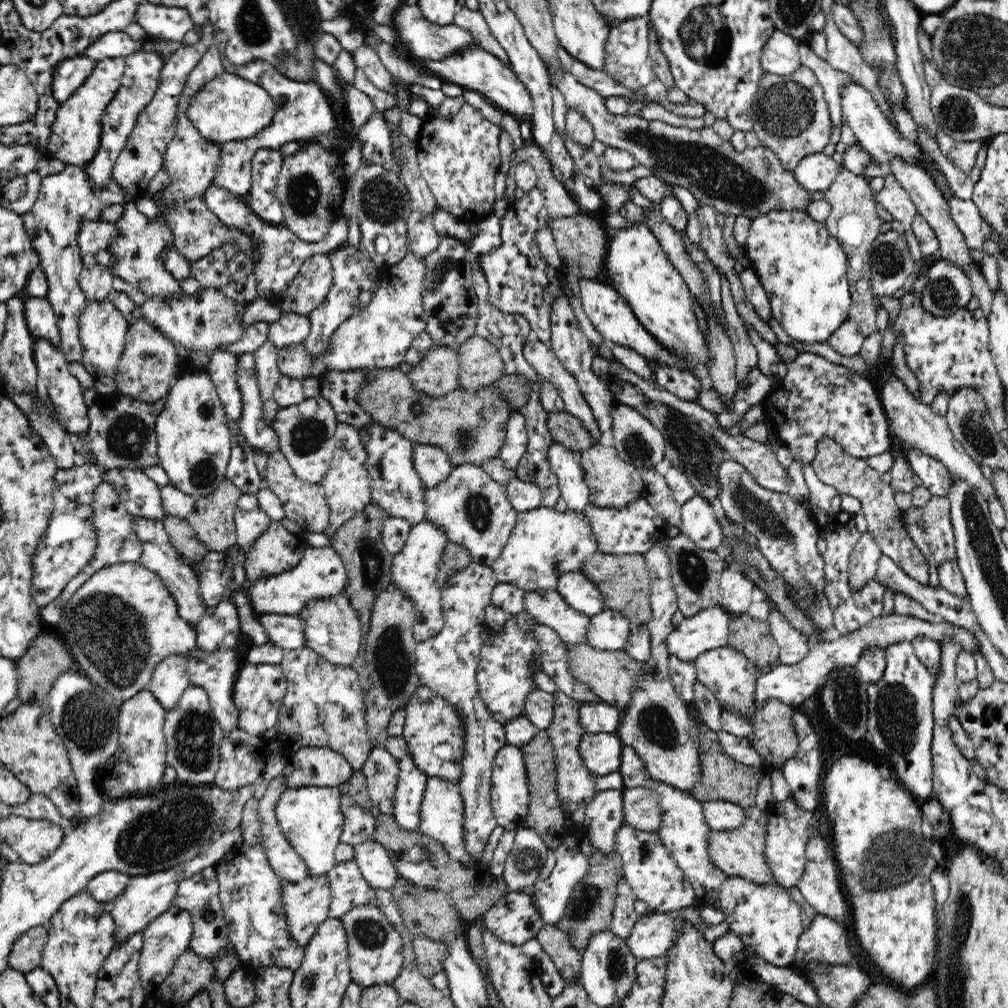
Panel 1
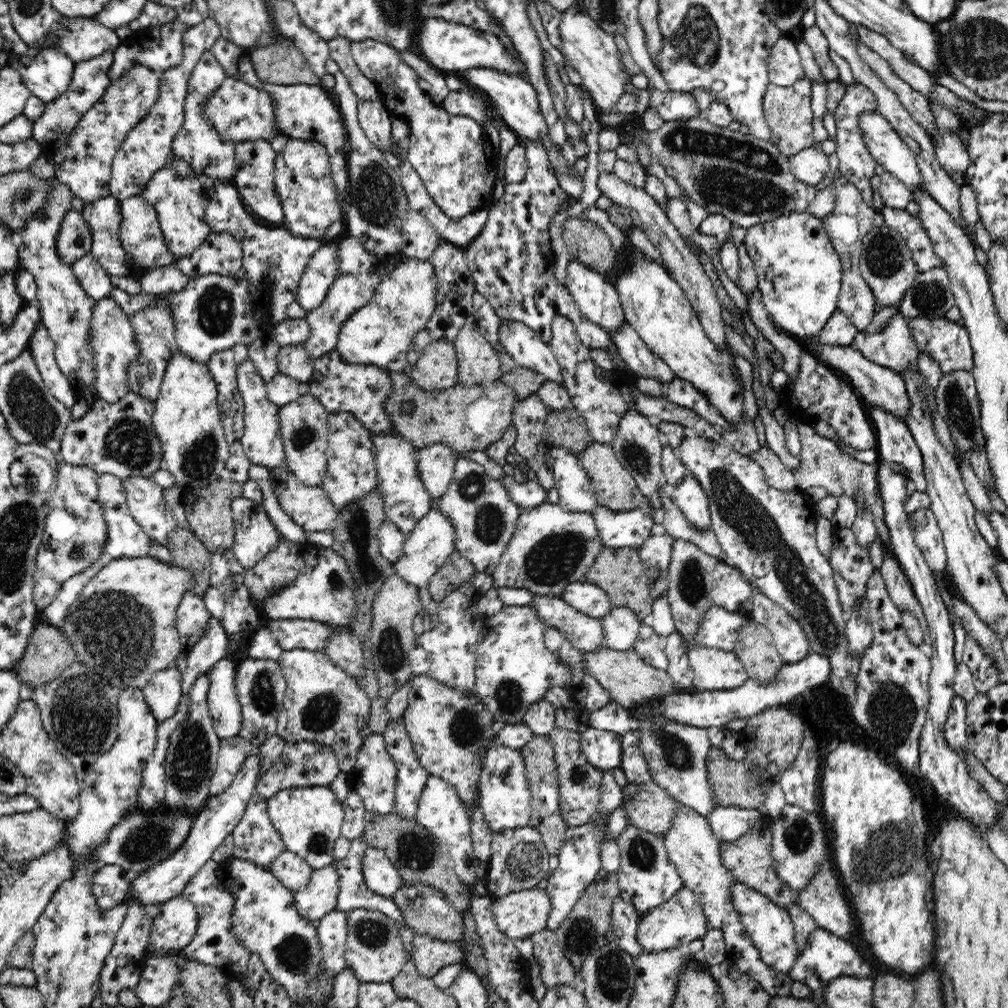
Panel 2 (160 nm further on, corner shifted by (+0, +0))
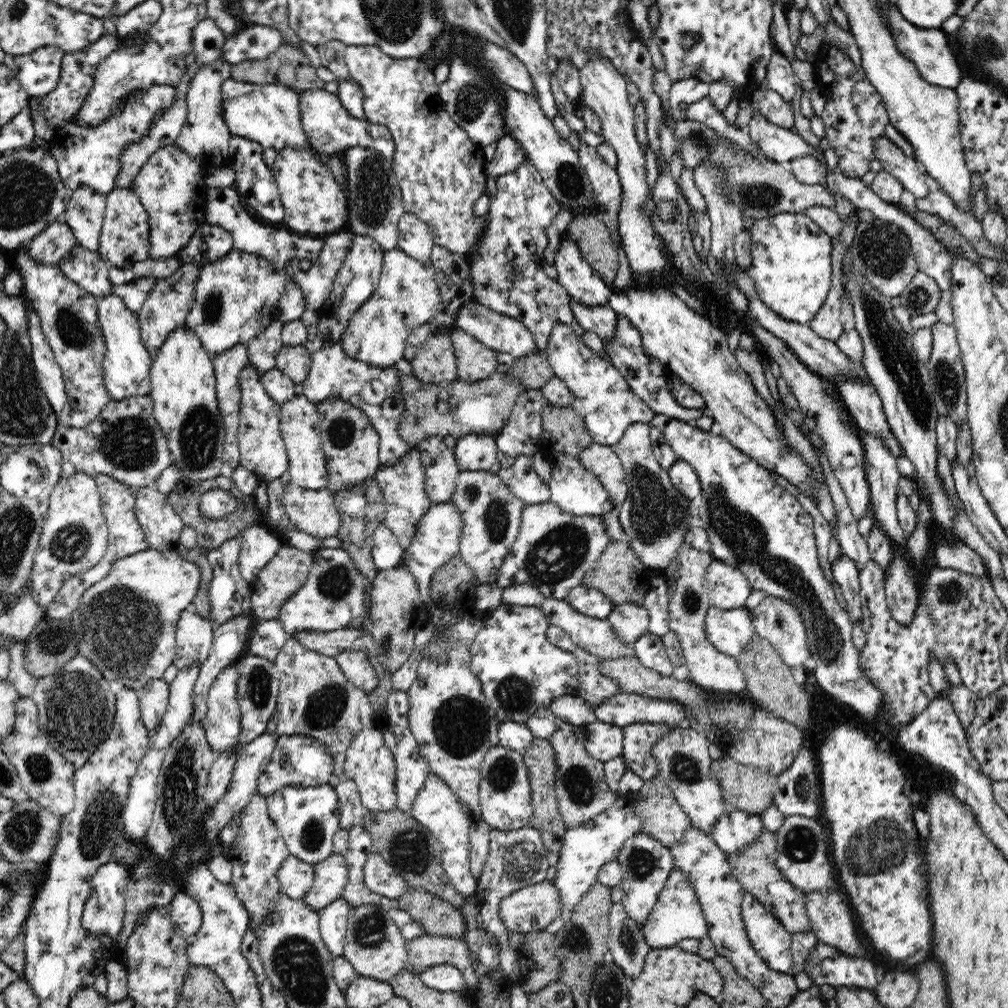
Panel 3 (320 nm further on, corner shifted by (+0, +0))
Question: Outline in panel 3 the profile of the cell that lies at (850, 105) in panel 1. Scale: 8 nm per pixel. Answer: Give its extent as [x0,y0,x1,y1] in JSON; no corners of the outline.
[875,136,930,198]

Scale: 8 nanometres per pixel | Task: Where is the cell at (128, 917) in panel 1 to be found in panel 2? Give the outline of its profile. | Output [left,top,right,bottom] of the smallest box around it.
[130,752,261,902]

